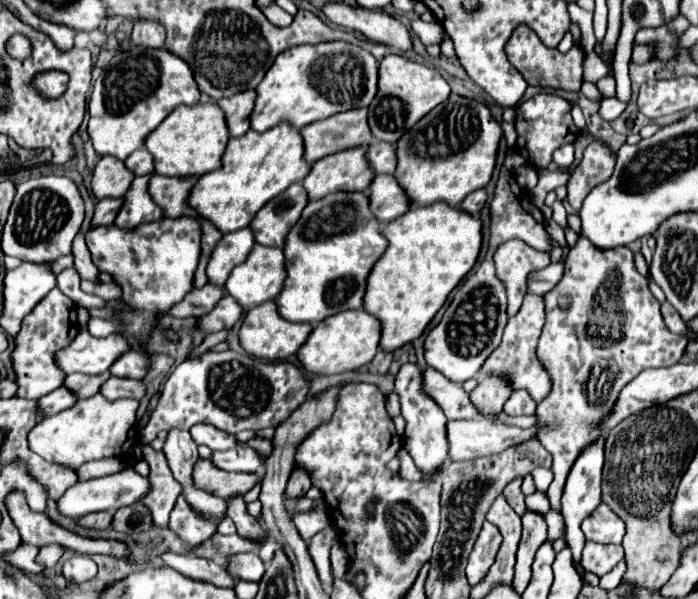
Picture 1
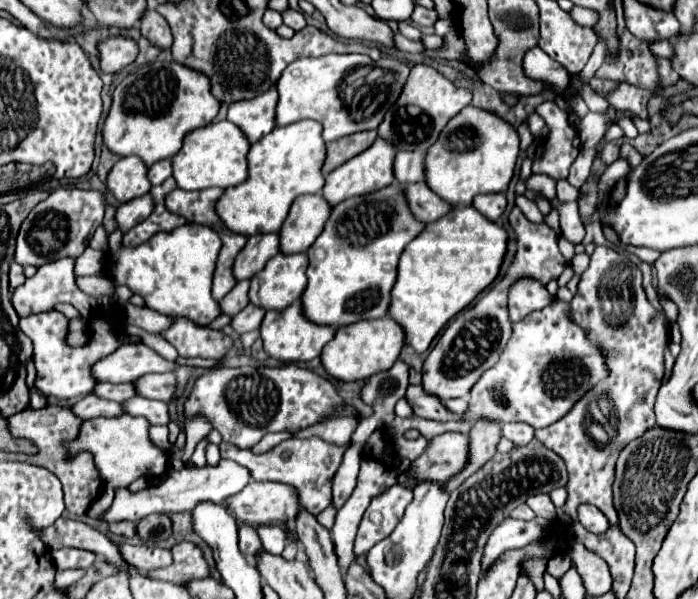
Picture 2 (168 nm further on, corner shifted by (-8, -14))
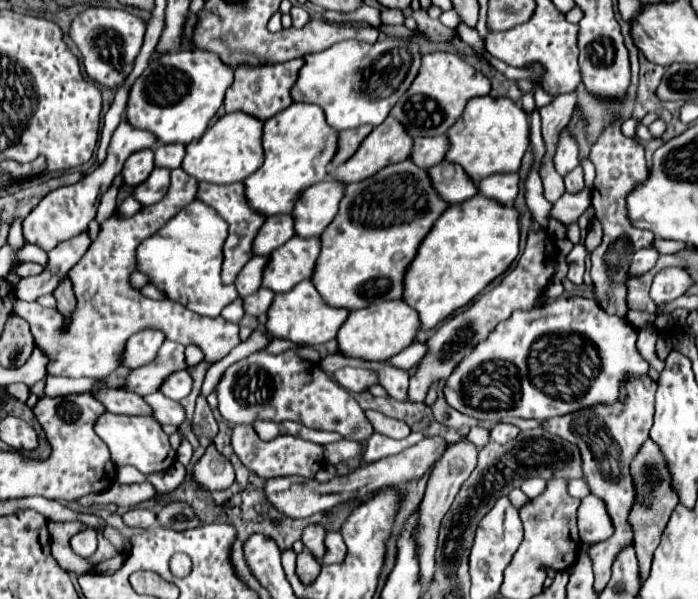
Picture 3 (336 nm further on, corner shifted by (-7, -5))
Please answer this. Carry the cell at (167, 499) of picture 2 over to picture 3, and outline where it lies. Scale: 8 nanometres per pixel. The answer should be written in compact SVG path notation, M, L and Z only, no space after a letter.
M213 445L203 453L203 457L193 465L189 475L205 491L223 491L233 485L235 469L227 457L223 457Z

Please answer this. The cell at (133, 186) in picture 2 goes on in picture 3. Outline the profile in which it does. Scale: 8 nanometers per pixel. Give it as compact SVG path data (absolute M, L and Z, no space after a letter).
M143 149L143 151L135 151L127 161L125 167L121 171L123 183L137 187L139 183L143 183L151 171L153 171L153 151L151 149Z

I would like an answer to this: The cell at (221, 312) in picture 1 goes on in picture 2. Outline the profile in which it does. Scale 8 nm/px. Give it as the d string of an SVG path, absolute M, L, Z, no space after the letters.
M248 304L242 312L238 312L238 314L232 318L232 326L234 326L234 330L240 332L240 334L250 332L250 330L258 330L264 314L266 314L264 308L258 308L258 306L254 306L254 304Z

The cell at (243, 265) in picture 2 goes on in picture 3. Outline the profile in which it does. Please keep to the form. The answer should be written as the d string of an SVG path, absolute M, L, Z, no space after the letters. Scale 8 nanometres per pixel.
M291 215L267 217L263 227L259 229L255 241L253 241L251 253L259 255L259 257L267 257L271 251L281 247L293 235L295 235L295 231L293 231L293 217Z

